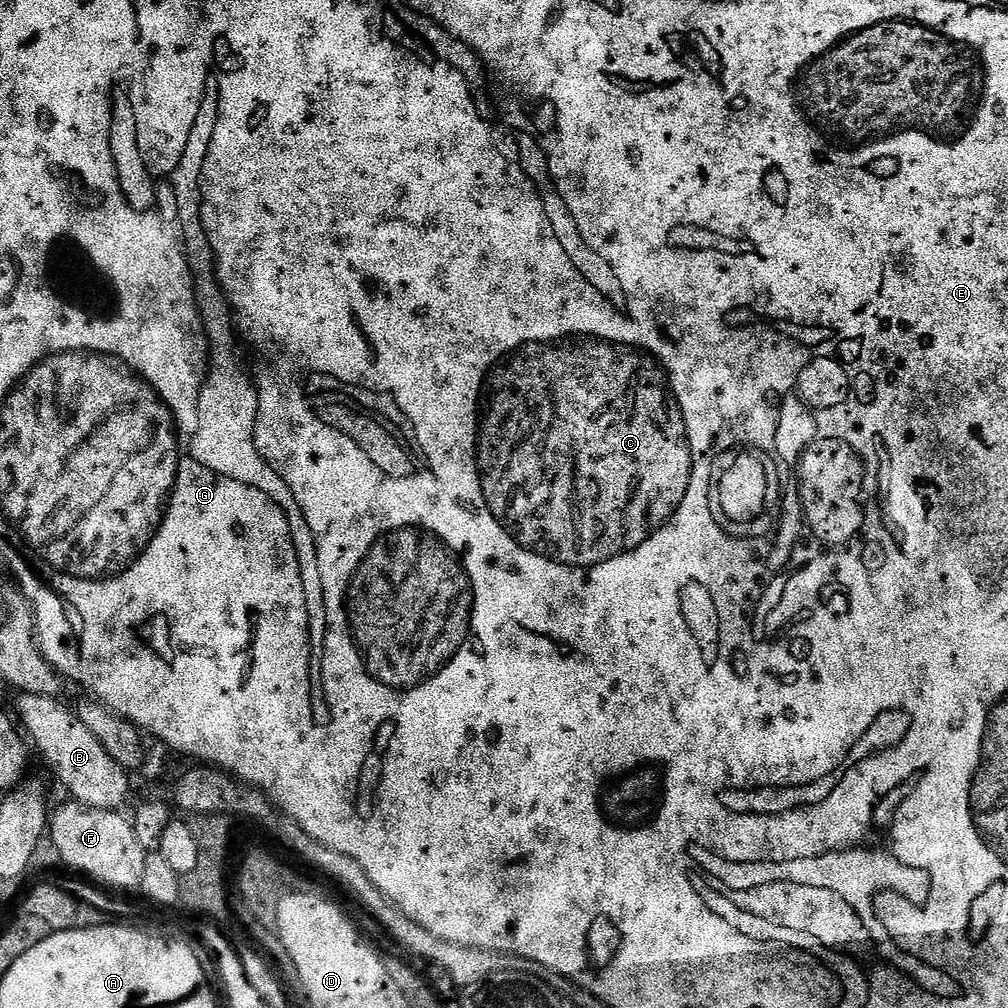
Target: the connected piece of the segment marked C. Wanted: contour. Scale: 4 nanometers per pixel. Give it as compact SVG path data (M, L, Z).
M576 342L573 344L576 344L573 348L564 348L568 346L540 346L535 350L524 350L511 358L505 359L491 373L490 392L492 388L492 397L489 400L487 397L486 411L483 413L480 425L478 463L480 466L482 490L488 503L488 516L492 516L492 520L496 520L496 528L500 528L500 532L504 532L504 536L508 536L508 540L512 540L512 544L516 544L516 548L520 548L520 552L528 552L528 556L536 556L536 560L544 560L544 564L552 564L552 556L560 556L560 548L564 548L564 544L556 544L556 540L564 540L564 528L568 528L568 524L564 524L564 516L568 516L568 512L564 512L564 508L604 508L604 512L612 512L612 516L616 516L616 512L620 512L620 516L632 516L632 508L676 508L682 506L682 498L686 498L686 490L690 486L690 478L692 477L692 451L690 450L684 415L680 409L680 403L677 402L672 394L671 387L666 379L666 373L659 363L653 357L639 350L607 342Z

